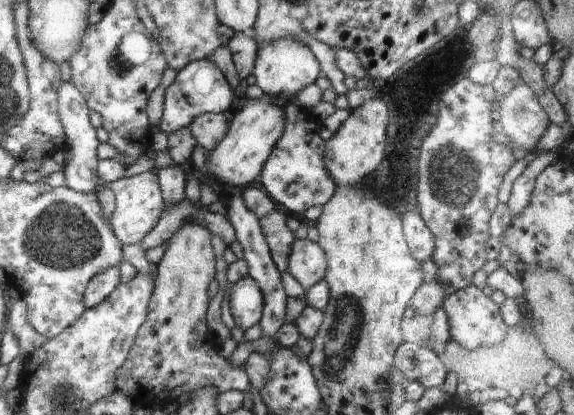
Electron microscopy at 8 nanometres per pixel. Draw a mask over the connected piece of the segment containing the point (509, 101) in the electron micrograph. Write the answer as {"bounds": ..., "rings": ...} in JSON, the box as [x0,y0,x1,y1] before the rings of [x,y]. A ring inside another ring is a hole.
{"bounds":[495,80,551,151],"rings":[[[520,80],[506,96],[499,99],[500,109],[495,113],[495,119],[502,126],[502,133],[510,139],[507,146],[512,151],[535,148],[551,124],[536,93]]]}

